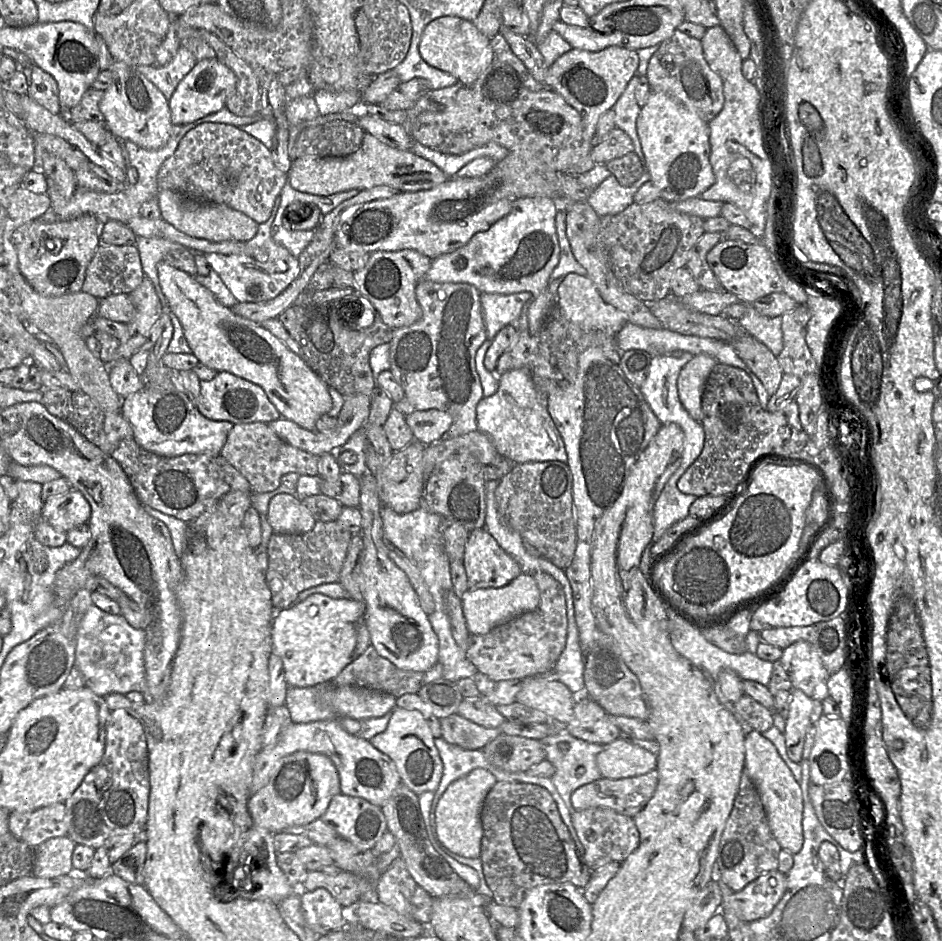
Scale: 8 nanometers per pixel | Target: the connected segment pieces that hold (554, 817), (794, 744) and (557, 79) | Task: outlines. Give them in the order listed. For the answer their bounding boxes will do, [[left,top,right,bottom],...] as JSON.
[[480,781,592,909],[785,689,813,763],[544,46,639,156]]

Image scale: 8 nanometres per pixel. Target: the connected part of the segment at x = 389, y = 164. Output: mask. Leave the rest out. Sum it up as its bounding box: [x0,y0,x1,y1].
[288,133,448,196]

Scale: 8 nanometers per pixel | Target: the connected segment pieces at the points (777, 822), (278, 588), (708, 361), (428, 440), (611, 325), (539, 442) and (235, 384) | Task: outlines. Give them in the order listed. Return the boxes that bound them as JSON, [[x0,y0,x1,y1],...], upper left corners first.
[[744,730,803,853],[265,521,352,611],[677,354,718,422],[405,409,452,445],[555,276,626,334],[476,369,567,464],[195,372,281,425]]

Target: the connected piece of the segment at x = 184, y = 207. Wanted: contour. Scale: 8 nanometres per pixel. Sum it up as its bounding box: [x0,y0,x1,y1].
[158,190,259,242]

